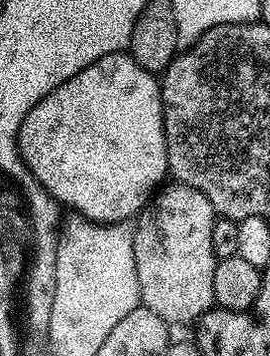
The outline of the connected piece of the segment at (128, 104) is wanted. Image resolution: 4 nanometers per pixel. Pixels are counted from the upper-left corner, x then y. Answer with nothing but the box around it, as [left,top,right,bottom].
[16,51,169,224]

